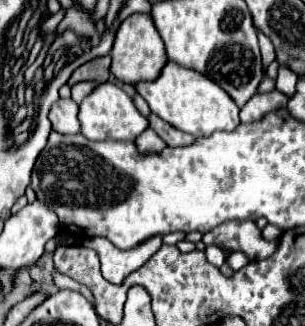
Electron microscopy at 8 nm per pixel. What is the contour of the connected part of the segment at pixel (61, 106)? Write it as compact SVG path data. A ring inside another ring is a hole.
M59 99L49 113L49 121L53 125L53 131L75 135L79 133L79 119L77 119L79 105L73 99Z

